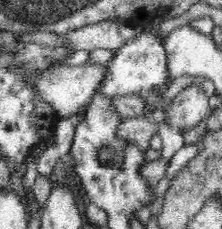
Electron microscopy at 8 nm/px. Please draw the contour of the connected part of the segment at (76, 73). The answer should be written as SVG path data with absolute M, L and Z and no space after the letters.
M89 63L81 66L57 65L51 70L47 70L37 78L31 78L30 85L34 85L39 91L39 97L42 97L51 108L59 115L60 119L67 119L75 112L81 111L83 107L89 105L103 85L105 76L105 65L91 65Z

